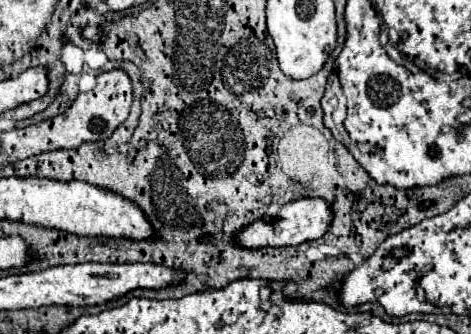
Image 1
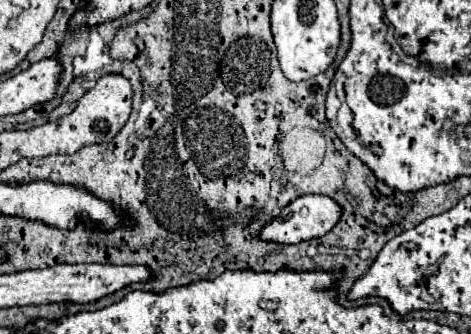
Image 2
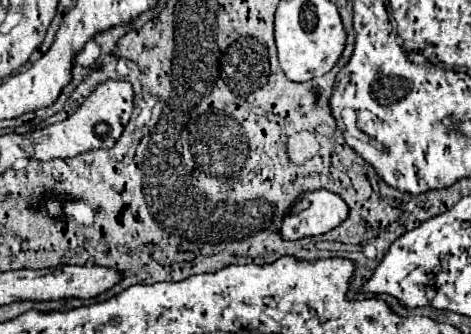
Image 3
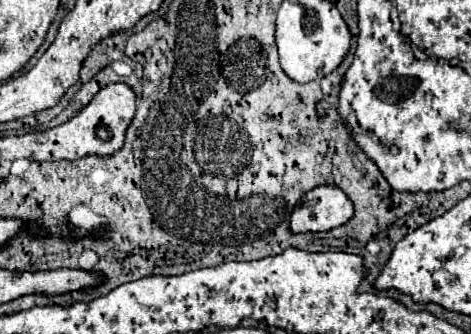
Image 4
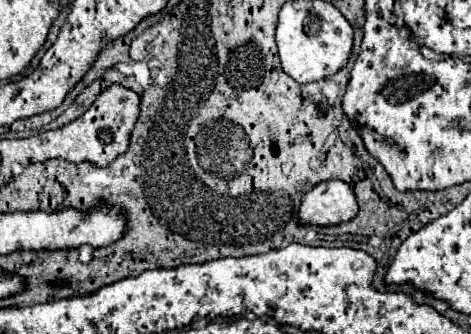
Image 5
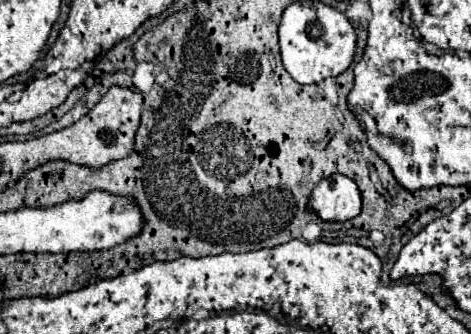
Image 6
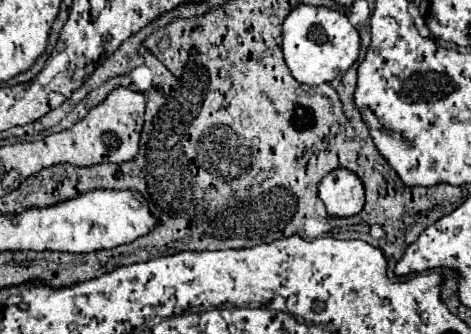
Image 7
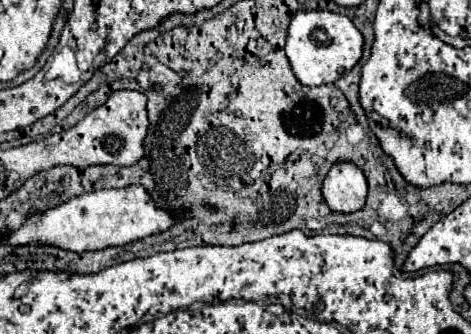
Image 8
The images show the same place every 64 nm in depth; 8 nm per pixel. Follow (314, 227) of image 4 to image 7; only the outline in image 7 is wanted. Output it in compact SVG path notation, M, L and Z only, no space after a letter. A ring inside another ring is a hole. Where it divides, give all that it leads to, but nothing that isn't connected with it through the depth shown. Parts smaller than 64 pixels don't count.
M336 168L322 178L318 198L324 202L328 216L332 218L356 216L364 206L364 186L356 174Z

